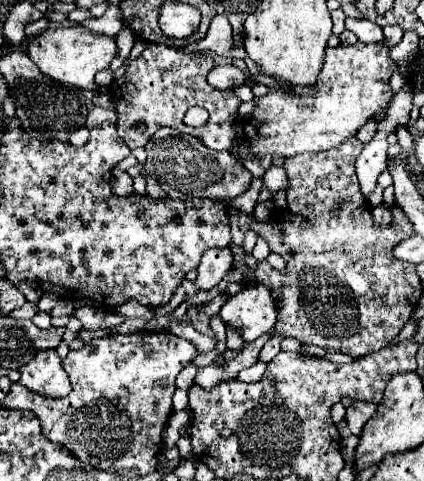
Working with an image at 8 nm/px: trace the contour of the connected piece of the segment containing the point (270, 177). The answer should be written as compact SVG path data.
M272 165L270 169L266 169L262 181L264 181L264 185L266 185L272 193L276 193L278 189L288 189L286 171L284 171L284 167L278 167L278 165Z

